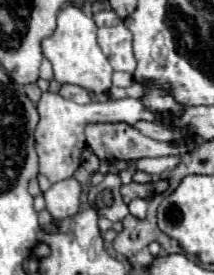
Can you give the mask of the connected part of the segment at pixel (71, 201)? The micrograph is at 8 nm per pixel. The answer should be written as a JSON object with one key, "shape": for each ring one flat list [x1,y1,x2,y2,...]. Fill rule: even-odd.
{"shape":[[73,177,51,185,51,189,45,193,45,203,55,223,79,213,79,195,81,185]]}

